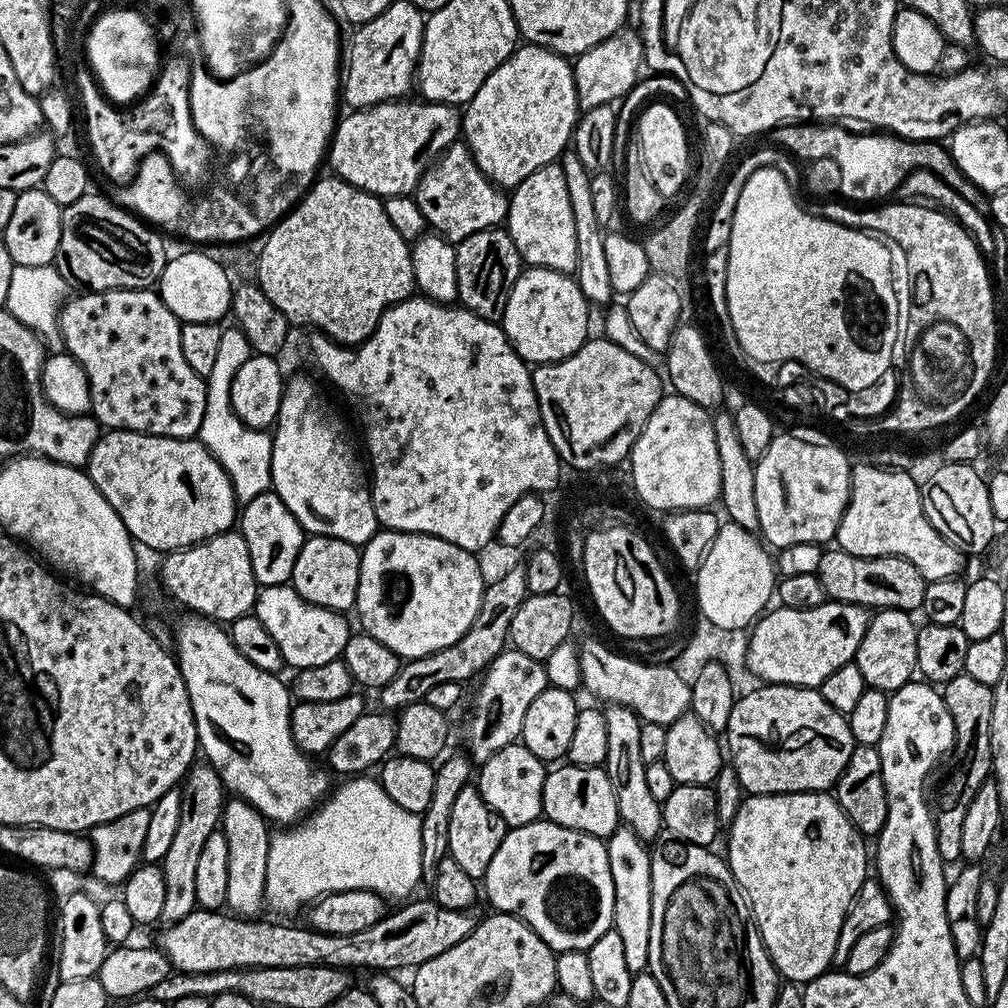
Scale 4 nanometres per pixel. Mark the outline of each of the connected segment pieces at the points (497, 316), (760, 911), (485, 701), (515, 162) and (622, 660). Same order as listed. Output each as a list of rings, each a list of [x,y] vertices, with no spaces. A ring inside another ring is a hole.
[[[497,226],[478,230],[478,234],[470,234],[470,238],[456,245],[456,265],[458,266],[456,295],[459,303],[474,314],[478,314],[478,318],[503,321],[510,290],[522,271],[520,251],[518,246],[514,246],[508,231]]]
[[[827,791],[745,795],[727,832],[726,863],[748,901],[764,949],[777,973],[785,981],[801,986],[824,975],[833,967],[834,946],[838,946],[842,922],[848,916],[858,890],[870,876],[870,852],[864,849],[865,837],[840,809],[835,795]]]
[[[514,647],[498,654],[494,662],[483,673],[476,692],[476,701],[472,704],[472,713],[468,716],[468,725],[464,728],[464,744],[467,755],[477,765],[482,765],[498,750],[517,743],[520,740],[522,722],[526,722],[526,710],[530,702],[550,687],[545,661],[530,658]]]
[[[525,43],[492,71],[478,94],[468,101],[462,112],[462,140],[472,151],[474,162],[485,178],[497,189],[515,190],[534,170],[559,161],[573,139],[581,112],[572,64],[558,52]]]
[[[590,640],[582,653],[579,653],[579,670],[581,687],[592,695],[604,700],[603,703],[614,703],[630,709],[640,717],[643,723],[670,725],[678,717],[689,711],[691,700],[691,683],[681,676],[670,664],[644,664],[608,650],[604,645]]]

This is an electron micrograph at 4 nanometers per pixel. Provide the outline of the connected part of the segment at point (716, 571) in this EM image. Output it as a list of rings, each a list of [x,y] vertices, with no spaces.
[[[731,522],[721,523],[714,542],[708,547],[704,561],[694,572],[694,576],[696,576],[696,600],[700,603],[699,614],[710,618],[711,622],[717,626],[722,626],[725,630],[747,629],[769,607],[768,599],[771,601],[776,591],[778,573],[773,557],[770,552],[768,556],[767,551],[769,552],[769,549],[765,547],[757,533],[748,532],[742,526]]]

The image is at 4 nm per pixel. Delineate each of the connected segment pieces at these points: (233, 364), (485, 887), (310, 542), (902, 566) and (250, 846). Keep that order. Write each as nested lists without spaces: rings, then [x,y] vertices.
[[[235,326],[224,328],[214,370],[210,370],[206,378],[206,414],[198,433],[200,443],[207,446],[210,454],[214,454],[214,458],[226,470],[241,505],[248,504],[250,498],[258,498],[258,494],[269,491],[272,486],[272,436],[267,431],[246,426],[242,418],[234,414],[234,406],[230,402],[230,386],[234,382],[234,374],[246,366],[253,354],[250,342],[246,342],[246,334],[242,334]]]
[[[547,818],[509,828],[502,838],[502,846],[498,846],[494,858],[490,858],[490,866],[482,881],[482,892],[488,895],[496,912],[506,912],[523,920],[555,953],[566,950],[587,952],[598,938],[602,938],[602,934],[614,928],[614,882],[610,878],[607,843],[599,836],[558,826]]]
[[[309,535],[294,562],[290,583],[298,594],[302,594],[302,598],[306,598],[306,602],[314,602],[341,614],[347,613],[356,607],[360,553],[361,549],[355,544],[347,544],[329,536]]]
[[[838,547],[822,551],[819,578],[829,598],[841,600],[843,604],[858,604],[861,608],[879,610],[882,608],[919,609],[924,603],[925,579],[909,560],[901,556],[855,556],[846,554]]]
[[[232,798],[224,805],[220,816],[220,828],[226,838],[226,846],[230,850],[230,866],[226,874],[227,907],[233,913],[244,918],[252,918],[266,904],[264,887],[266,886],[266,866],[268,855],[272,849],[272,840],[268,836],[269,821],[257,808],[250,806],[245,800]]]

